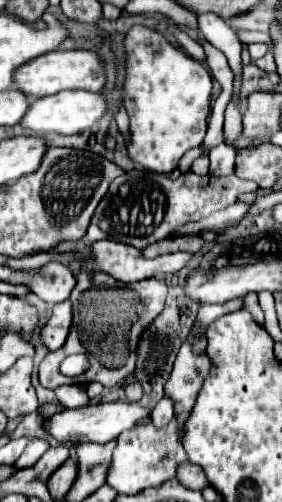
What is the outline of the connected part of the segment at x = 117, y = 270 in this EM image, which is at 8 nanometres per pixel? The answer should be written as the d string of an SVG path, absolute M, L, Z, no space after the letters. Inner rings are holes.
M109 239L89 243L85 251L93 259L93 267L107 271L111 277L131 283L149 277L163 279L169 273L175 273L193 257L191 253L165 253L155 259L145 259L139 249L125 243L113 243Z

